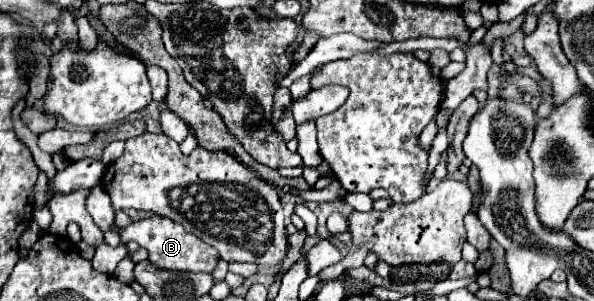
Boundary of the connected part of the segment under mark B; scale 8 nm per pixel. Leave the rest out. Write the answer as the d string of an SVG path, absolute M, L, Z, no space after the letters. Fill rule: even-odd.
M152 216L138 222L128 224L120 232L120 244L126 246L130 240L136 240L140 246L148 248L150 262L154 262L158 268L172 268L172 270L192 270L192 272L212 272L216 262L220 260L218 250L214 250L210 244L202 242L194 234L186 232L176 222L170 222L170 218Z

